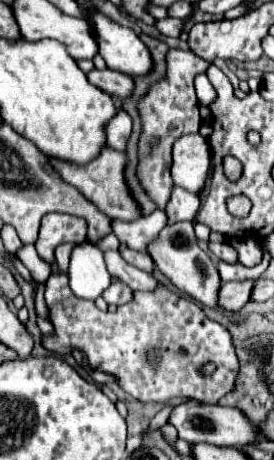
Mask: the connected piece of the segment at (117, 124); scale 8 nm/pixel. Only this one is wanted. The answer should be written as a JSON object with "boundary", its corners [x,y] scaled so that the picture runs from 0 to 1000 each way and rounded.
{"boundary":[[[434,237],[434,246],[420,250],[420,259],[398,263],[391,272],[391,315],[420,328],[456,333],[464,328],[464,311],[485,285],[485,259],[471,254],[464,241]]]}

